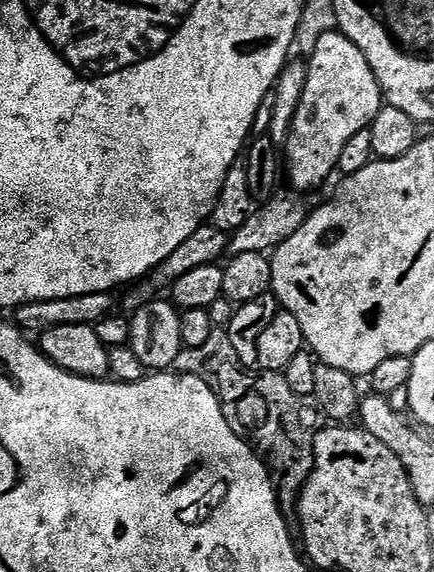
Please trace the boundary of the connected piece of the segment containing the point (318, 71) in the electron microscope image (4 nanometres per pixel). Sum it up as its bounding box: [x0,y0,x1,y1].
[284,29,383,190]

